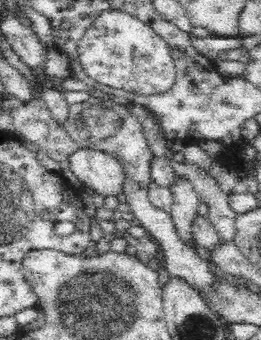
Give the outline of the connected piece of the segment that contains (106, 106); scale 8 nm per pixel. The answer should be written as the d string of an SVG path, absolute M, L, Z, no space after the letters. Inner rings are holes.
M63 91L64 99L69 105L69 114L63 128L78 148L100 150L113 155L122 164L124 170L124 195L131 212L133 222L144 227L147 235L159 246L161 261L169 275L184 279L201 293L212 288L214 283L221 281L210 268L208 260L198 256L196 250L188 246L178 230L174 227L171 215L152 205L149 194L151 183L151 163L153 151L147 144L141 123L132 115L127 106L117 104L108 99L95 101L88 91Z

